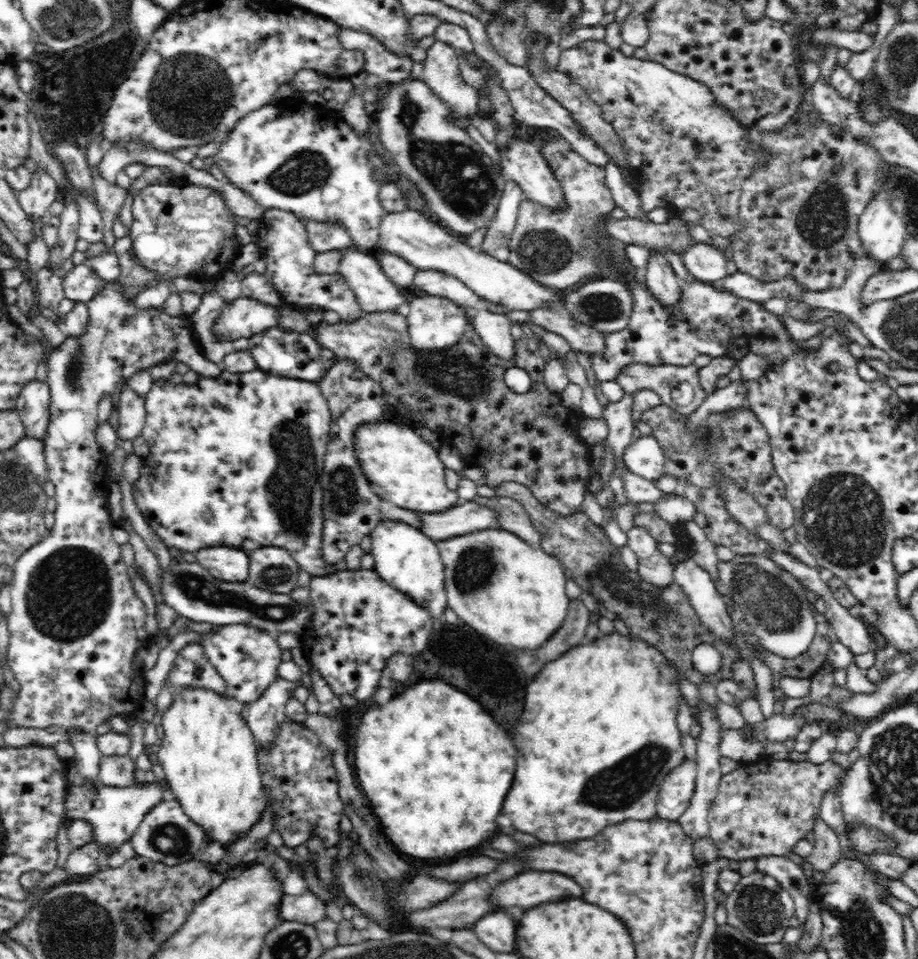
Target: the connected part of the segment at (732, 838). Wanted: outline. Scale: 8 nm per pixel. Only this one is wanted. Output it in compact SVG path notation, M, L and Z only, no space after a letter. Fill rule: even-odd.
M764 754L754 764L758 766L746 766L724 773L717 785L716 798L708 810L709 837L715 842L719 856L738 862L759 856L786 856L788 852L793 852L796 842L812 830L825 794L828 794L828 790L840 788L844 780L844 770L830 760L824 764L812 764L808 760L775 760Z

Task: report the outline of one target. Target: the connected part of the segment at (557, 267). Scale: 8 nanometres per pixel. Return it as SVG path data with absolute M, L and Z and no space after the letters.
M550 138L542 146L542 155L546 158L545 162L550 164L553 178L556 178L561 188L561 198L565 207L550 207L541 204L534 199L522 200L518 209L516 226L514 227L510 244L508 262L519 268L524 274L531 276L540 284L547 285L548 288L564 290L580 282L580 278L588 278L602 270L610 260L624 260L626 244L616 237L616 240L608 240L604 234L598 232L598 222L604 220L604 214L609 214L614 210L615 202L611 192L606 185L605 169L596 166L580 156L572 149L572 145L564 138Z

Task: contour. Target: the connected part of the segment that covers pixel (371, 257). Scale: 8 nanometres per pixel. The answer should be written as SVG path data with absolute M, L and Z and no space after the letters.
M355 247L341 249L341 261L337 270L346 278L351 291L359 301L360 308L364 312L396 311L405 313L408 301L400 290L385 274L375 254L358 250Z

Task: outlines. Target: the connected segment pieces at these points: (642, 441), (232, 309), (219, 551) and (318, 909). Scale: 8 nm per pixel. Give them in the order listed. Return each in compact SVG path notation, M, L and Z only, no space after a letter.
M651 435L637 438L626 448L624 465L628 471L649 481L658 480L665 474L664 454Z
M236 297L222 306L212 326L213 335L227 343L249 338L278 324L279 309L259 300Z
M214 546L196 551L195 556L198 564L220 580L244 582L248 580L249 553L242 548Z
M305 891L300 896L282 896L279 904L279 917L285 922L298 922L314 925L319 920L325 919L326 905L311 891Z

